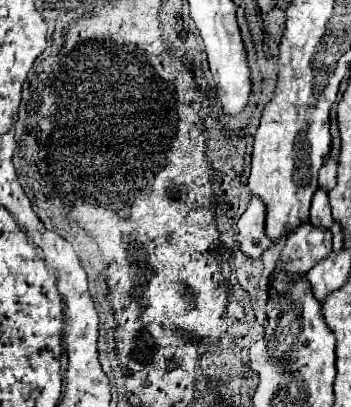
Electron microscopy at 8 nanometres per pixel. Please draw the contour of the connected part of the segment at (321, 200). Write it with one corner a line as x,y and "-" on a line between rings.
319,188
313,196
313,204
311,204
311,216
309,220
317,222
317,226
329,226
333,224
333,216
331,216
331,204
329,204
329,196
323,188

